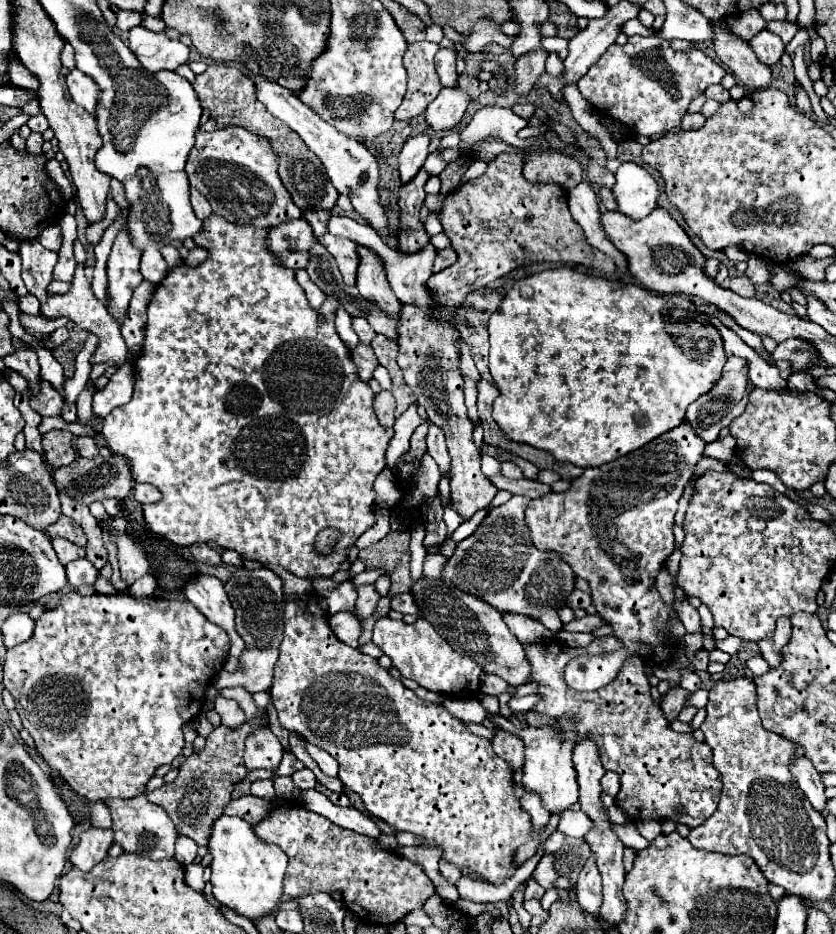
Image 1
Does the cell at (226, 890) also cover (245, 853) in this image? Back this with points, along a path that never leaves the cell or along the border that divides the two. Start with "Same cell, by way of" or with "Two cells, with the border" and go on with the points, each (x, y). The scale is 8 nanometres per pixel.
Same cell, by way of (233, 872)

